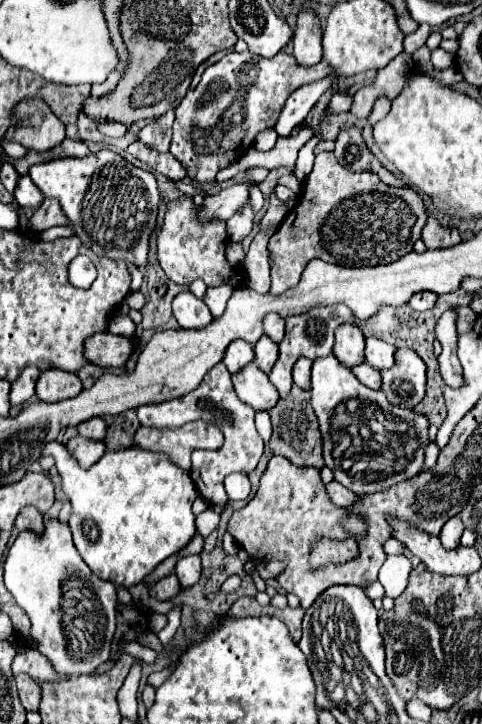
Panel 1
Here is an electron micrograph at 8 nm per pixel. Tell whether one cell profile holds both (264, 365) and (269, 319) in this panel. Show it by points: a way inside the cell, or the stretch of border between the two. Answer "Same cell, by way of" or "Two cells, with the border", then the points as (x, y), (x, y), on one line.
Two cells, with the border (263, 333), (266, 333), (266, 336), (269, 336), (274, 342), (279, 343)

